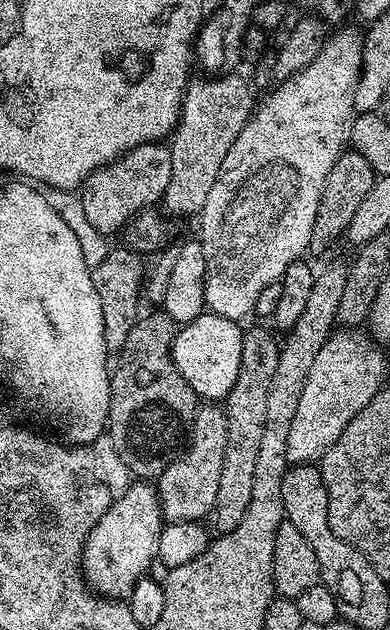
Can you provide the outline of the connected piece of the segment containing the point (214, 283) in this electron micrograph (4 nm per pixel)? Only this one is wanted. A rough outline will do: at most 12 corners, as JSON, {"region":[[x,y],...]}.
{"region":[[363,33],[262,98],[198,214],[207,309],[251,317],[311,247]]}

